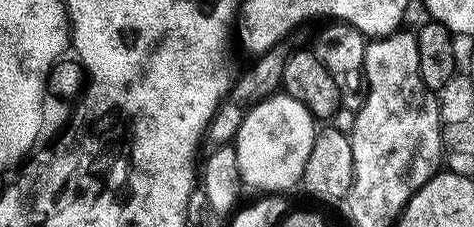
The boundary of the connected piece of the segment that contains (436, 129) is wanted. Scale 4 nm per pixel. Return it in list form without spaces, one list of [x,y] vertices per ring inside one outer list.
[[[399,30],[389,36],[371,39],[366,45],[362,72],[366,76],[366,101],[354,113],[354,125],[349,133],[350,145],[358,152],[366,152],[370,160],[358,160],[366,164],[366,176],[378,180],[378,188],[362,188],[362,192],[386,192],[386,196],[404,193],[398,184],[398,168],[410,168],[414,164],[414,184],[422,188],[443,167],[442,110],[435,93],[424,86],[420,78],[420,54],[418,38],[413,31]]]

